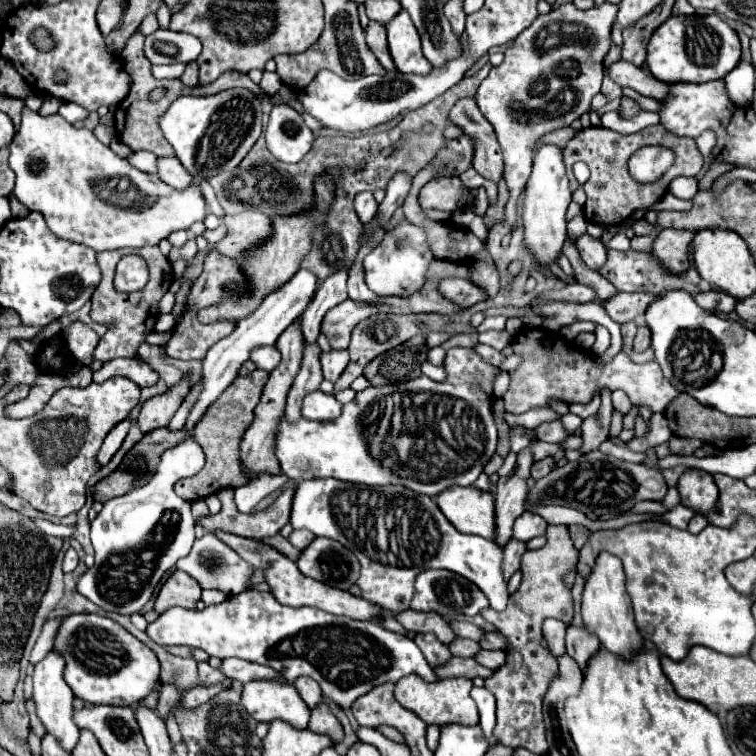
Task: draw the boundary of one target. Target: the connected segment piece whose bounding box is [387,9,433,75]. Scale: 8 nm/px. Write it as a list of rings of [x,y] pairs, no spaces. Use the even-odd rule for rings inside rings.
[[[403,9],[397,17],[387,23],[389,53],[399,73],[419,73],[427,75],[433,67],[421,53],[421,41],[417,29],[413,27],[409,13]]]

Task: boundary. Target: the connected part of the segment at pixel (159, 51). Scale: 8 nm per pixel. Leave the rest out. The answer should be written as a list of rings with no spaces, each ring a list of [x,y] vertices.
[[[157,29],[145,39],[145,55],[153,65],[191,63],[201,55],[201,41],[189,33]]]

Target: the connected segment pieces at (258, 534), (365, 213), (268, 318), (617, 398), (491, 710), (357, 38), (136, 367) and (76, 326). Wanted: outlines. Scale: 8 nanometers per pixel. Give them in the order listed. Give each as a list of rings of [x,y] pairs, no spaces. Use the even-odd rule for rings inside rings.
[[[295,485],[285,489],[269,509],[265,509],[261,513],[247,513],[247,515],[237,511],[235,501],[233,501],[233,489],[225,487],[216,493],[221,502],[221,513],[203,517],[199,521],[199,525],[207,533],[225,531],[225,533],[233,533],[233,535],[249,537],[249,539],[273,537],[289,523],[291,503],[293,503],[293,487]]]
[[[359,193],[355,197],[355,211],[361,223],[369,223],[377,215],[377,201],[373,199],[373,193]]]
[[[299,269],[287,283],[283,283],[281,287],[277,287],[275,291],[271,291],[263,303],[251,313],[247,315],[245,319],[241,319],[237,323],[237,329],[229,335],[229,337],[223,337],[221,341],[217,341],[205,355],[203,359],[203,371],[201,371],[201,381],[203,381],[203,389],[195,401],[195,405],[191,407],[189,411],[189,417],[185,421],[185,431],[191,433],[195,429],[195,423],[201,421],[201,417],[205,415],[207,407],[231,385],[231,381],[239,375],[239,369],[241,365],[249,359],[249,353],[253,347],[259,347],[259,345],[275,345],[275,341],[279,339],[279,335],[291,325],[295,323],[301,313],[305,311],[305,307],[309,305],[309,299],[313,299],[315,291],[319,287],[319,279],[317,275],[313,275],[311,271],[307,269]]]
[[[613,391],[613,409],[619,411],[621,415],[627,415],[631,411],[629,397],[623,391]]]
[[[473,687],[471,689],[471,697],[479,707],[479,725],[485,731],[485,739],[489,743],[489,747],[497,745],[497,739],[493,735],[493,727],[495,727],[495,701],[493,701],[493,693],[489,693],[485,687]]]
[[[325,13],[325,31],[321,37],[303,53],[297,55],[277,55],[277,73],[287,87],[305,89],[317,71],[329,69],[343,79],[359,79],[365,75],[385,75],[387,71],[379,65],[375,55],[365,43],[365,33],[359,25],[357,13]]]
[[[131,357],[131,359],[111,359],[111,361],[103,363],[103,367],[93,373],[93,381],[95,383],[103,383],[105,379],[111,379],[113,375],[129,377],[139,387],[151,387],[151,385],[155,385],[159,381],[159,373],[153,371],[149,363],[145,363],[145,361],[137,359],[137,357]]]
[[[73,321],[67,329],[61,331],[63,339],[65,339],[65,345],[69,349],[69,353],[83,361],[85,365],[91,365],[93,361],[93,349],[97,347],[99,343],[99,335],[85,323],[81,321]]]

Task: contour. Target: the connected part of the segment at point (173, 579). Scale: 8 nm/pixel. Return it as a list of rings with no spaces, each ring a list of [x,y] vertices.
[[[175,571],[161,587],[159,597],[155,601],[155,611],[165,613],[171,607],[195,609],[199,599],[201,599],[201,587],[197,585],[197,581],[189,577],[185,571]]]

